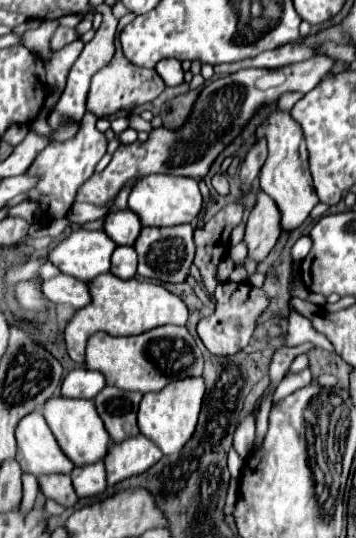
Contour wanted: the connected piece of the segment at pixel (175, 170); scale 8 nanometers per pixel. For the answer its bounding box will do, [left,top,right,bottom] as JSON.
[76,54,334,204]

